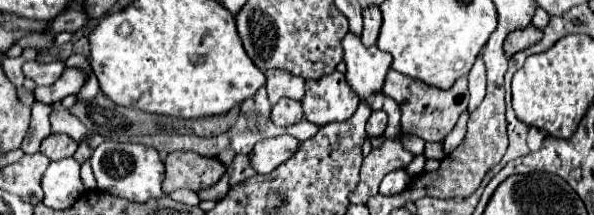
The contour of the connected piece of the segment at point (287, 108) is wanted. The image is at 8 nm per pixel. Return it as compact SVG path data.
M281 98L271 110L271 120L275 126L291 126L291 124L297 124L301 118L303 118L301 102L297 102L297 100Z

